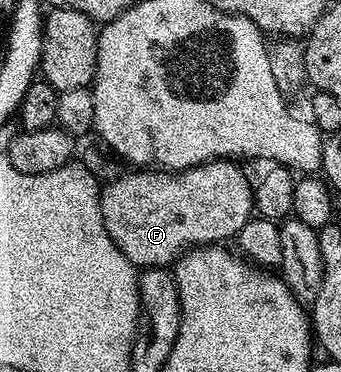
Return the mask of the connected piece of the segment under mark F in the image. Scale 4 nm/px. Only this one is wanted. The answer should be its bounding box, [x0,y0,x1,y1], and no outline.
[100,158,254,269]

